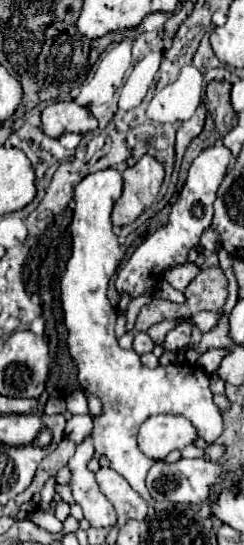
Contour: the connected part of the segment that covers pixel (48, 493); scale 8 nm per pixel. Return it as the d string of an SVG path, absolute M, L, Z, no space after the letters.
M50 478L50 480L46 482L46 486L44 486L44 490L42 490L40 508L44 508L44 510L50 510L50 502L52 502L52 498L54 498L54 494L56 494L54 484L56 484L56 480L54 480L54 478Z

